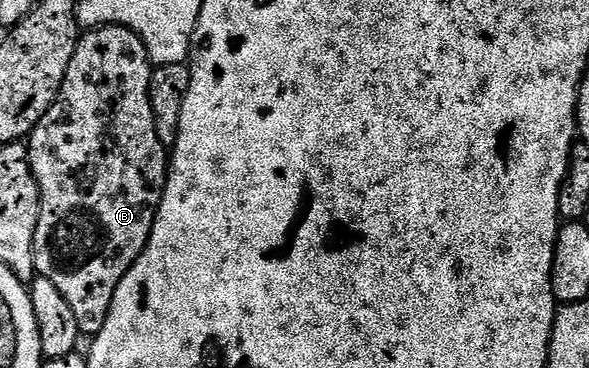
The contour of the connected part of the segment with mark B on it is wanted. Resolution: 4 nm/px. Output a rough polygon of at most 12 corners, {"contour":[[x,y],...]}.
{"contour":[[83,32],[28,138],[37,276],[97,337],[168,149],[155,66]]}

